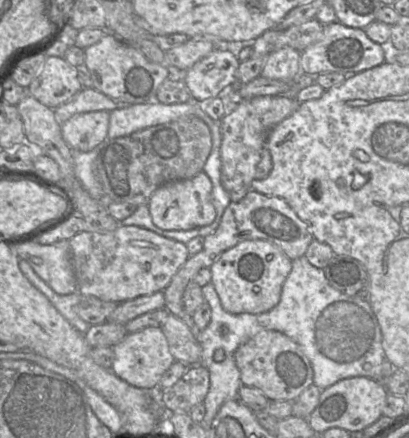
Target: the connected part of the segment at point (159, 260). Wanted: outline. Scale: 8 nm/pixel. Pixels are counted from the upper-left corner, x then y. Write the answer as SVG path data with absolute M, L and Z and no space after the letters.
M119 225L109 232L81 231L68 241L78 293L113 303L163 291L190 256L185 244L138 226Z

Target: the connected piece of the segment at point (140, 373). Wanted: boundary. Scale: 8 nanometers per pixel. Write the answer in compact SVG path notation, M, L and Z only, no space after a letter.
M146 327L140 331L128 333L112 348L113 363L110 370L128 384L149 392L158 390L158 382L162 375L175 361L160 327Z

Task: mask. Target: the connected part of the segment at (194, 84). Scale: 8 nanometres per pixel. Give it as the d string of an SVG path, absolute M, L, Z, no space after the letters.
M218 43L218 47L182 74L193 100L207 102L219 96L225 87L235 85L240 62L226 49L226 44Z

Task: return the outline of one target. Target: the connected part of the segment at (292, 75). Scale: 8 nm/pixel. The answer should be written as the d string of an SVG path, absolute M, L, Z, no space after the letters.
M284 46L272 52L264 63L260 76L283 82L294 81L300 72L301 52Z

